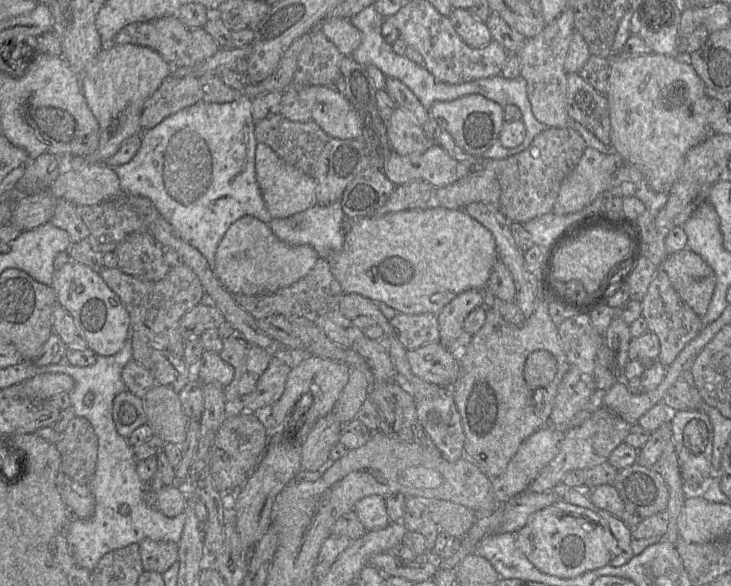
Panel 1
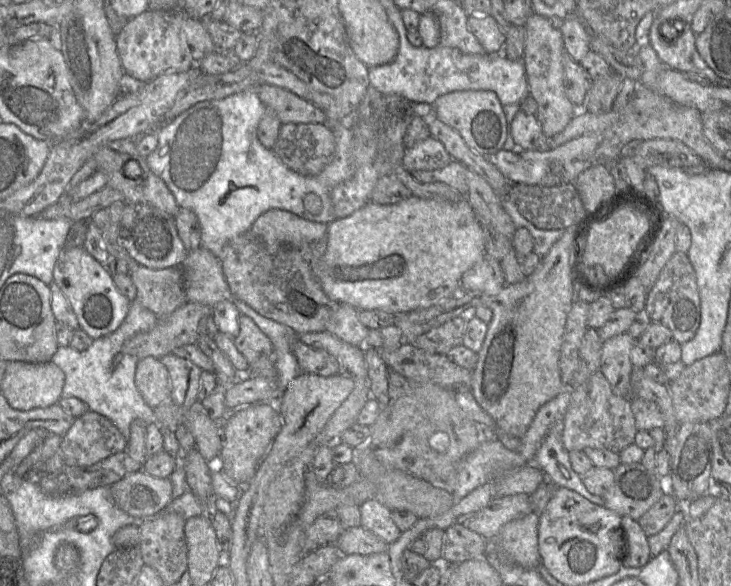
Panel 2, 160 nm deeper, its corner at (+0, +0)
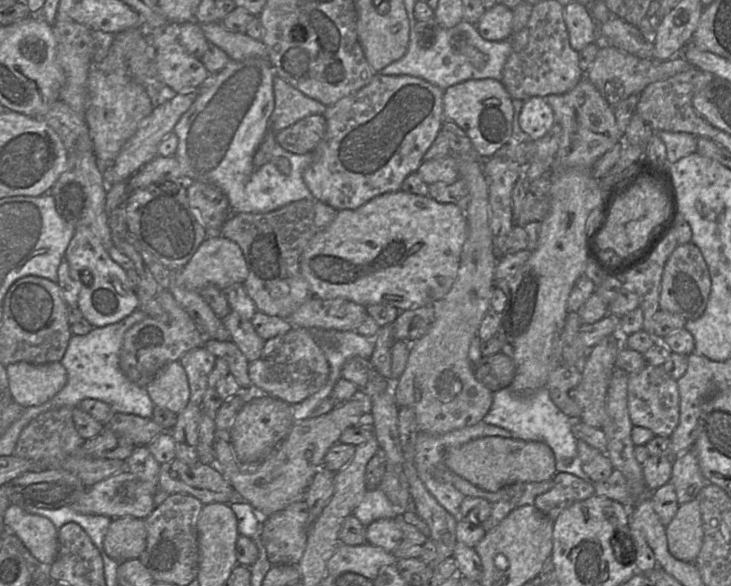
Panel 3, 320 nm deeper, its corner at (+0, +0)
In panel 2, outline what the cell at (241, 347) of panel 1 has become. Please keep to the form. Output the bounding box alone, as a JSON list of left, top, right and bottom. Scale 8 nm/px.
[234,316,274,367]

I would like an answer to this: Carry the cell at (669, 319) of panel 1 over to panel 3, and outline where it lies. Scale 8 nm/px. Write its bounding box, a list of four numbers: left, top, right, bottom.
[659,242,710,321]

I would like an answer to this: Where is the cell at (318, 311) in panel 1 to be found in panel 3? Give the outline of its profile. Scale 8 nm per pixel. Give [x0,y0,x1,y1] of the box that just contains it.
[218,199,337,319]

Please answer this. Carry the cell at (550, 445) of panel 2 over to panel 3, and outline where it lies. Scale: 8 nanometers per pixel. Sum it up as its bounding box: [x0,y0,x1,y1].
[483,386,591,481]

